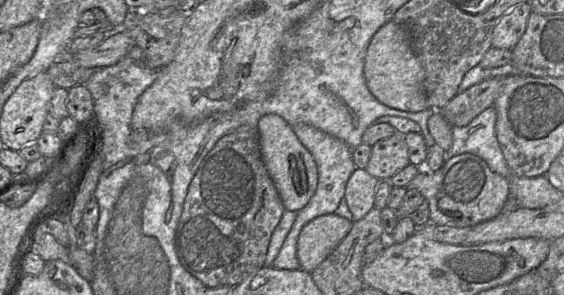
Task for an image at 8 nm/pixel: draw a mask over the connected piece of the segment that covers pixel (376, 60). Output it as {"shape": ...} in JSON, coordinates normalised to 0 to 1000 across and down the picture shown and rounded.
{"shape":[[[691,68],[661,119],[647,190],[645,261],[658,319],[691,366],[720,380],[762,366],[752,302],[750,220],[732,166],[723,95],[713,81]]]}

